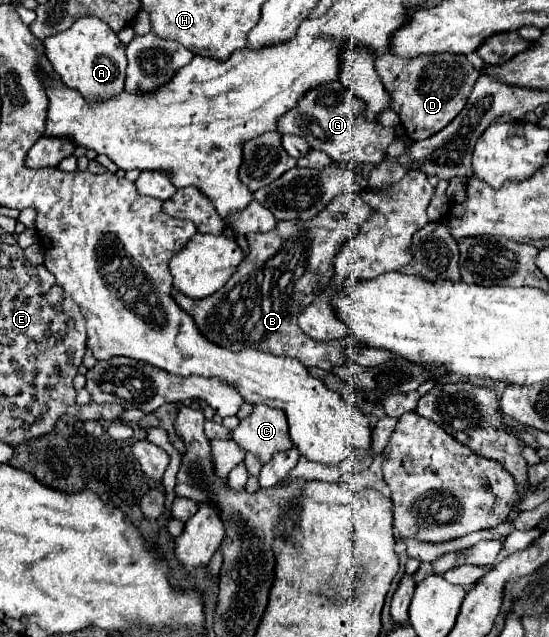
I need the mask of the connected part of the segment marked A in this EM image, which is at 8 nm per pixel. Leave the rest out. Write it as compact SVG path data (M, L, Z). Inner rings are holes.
M82 17L70 29L48 37L44 41L44 49L62 83L80 91L88 101L122 93L126 77L126 53L122 41L104 21L96 17Z

